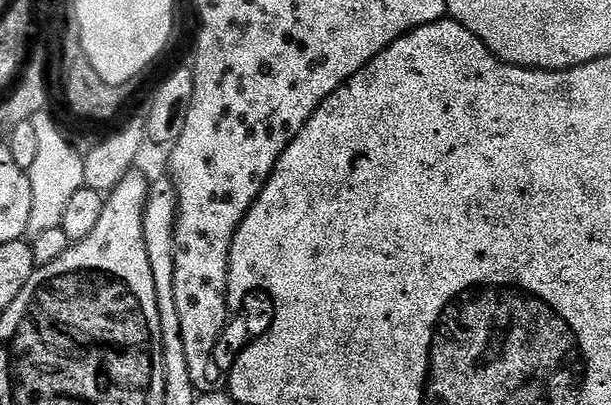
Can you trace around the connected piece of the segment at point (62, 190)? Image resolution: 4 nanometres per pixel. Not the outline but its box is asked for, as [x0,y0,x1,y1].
[27,110,85,237]

